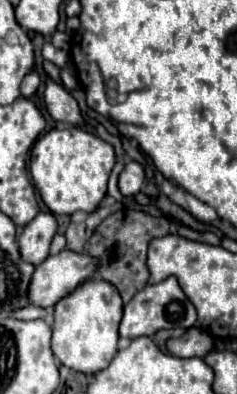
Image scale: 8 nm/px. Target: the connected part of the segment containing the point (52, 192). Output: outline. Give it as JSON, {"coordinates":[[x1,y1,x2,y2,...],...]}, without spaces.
{"coordinates":[[78,127,52,129,44,133,30,153,30,175,42,201,54,215,72,215,76,211,92,213,106,195,108,175,114,167,114,149,100,137]]}

